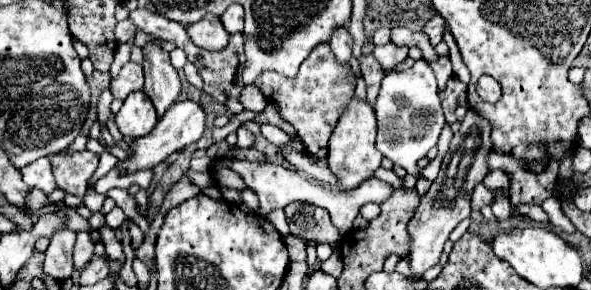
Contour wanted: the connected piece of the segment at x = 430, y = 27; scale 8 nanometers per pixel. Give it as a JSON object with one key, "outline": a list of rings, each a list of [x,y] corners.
{"outline":[[[434,16],[430,22],[426,22],[426,24],[424,24],[422,32],[430,38],[430,44],[432,44],[432,46],[436,46],[436,44],[442,40],[444,26],[446,26],[446,22],[442,20],[442,16]]]}

